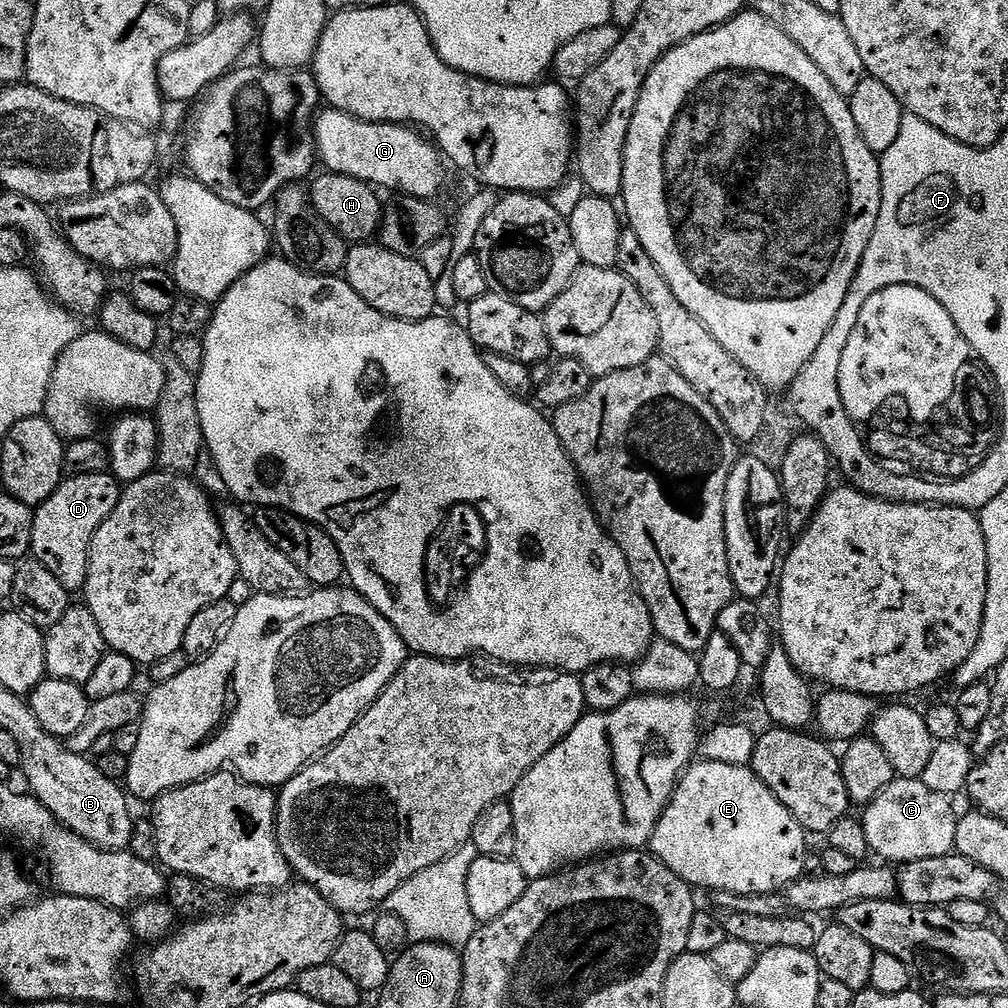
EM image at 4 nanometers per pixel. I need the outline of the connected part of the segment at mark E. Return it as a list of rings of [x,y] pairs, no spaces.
[[[701,759],[680,777],[676,793],[654,830],[650,851],[674,870],[674,874],[697,889],[713,888],[716,894],[732,892],[736,896],[757,896],[787,889],[789,884],[805,875],[805,857],[810,852],[807,838],[804,825],[757,778],[751,767]]]

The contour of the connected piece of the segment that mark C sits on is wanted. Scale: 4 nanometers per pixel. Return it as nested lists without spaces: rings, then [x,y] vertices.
[[[920,778],[893,779],[892,784],[863,809],[862,821],[871,851],[884,859],[881,861],[896,866],[949,855],[956,846],[958,823],[958,812],[952,809],[951,802],[947,795],[930,789]]]

